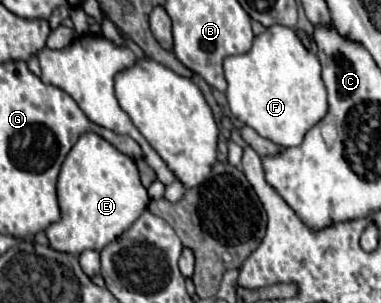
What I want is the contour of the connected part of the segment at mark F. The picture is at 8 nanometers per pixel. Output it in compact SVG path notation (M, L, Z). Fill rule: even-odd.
M272 25L264 33L254 37L252 49L242 55L232 55L224 59L226 69L226 97L232 115L242 121L244 125L252 127L258 135L282 145L282 147L296 147L302 143L306 131L310 131L328 111L326 101L326 87L322 83L322 67L316 55L312 55L296 37L290 27Z

